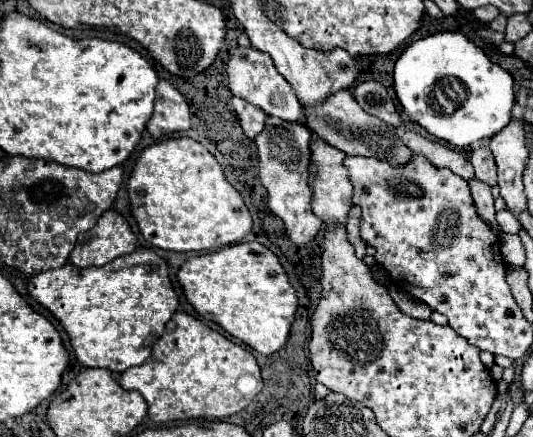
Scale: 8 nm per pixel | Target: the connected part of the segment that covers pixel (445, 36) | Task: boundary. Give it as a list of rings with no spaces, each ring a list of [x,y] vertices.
[[[440,31],[414,41],[396,61],[394,89],[398,101],[412,121],[420,123],[430,135],[444,139],[454,147],[468,147],[476,141],[494,137],[512,121],[512,107],[516,101],[512,75],[500,65],[492,63],[490,57],[462,31]]]

